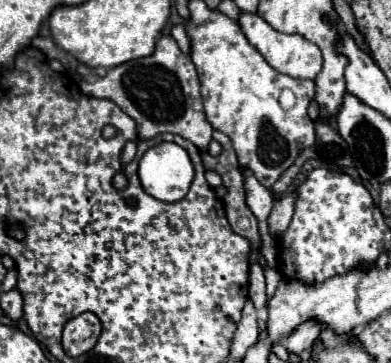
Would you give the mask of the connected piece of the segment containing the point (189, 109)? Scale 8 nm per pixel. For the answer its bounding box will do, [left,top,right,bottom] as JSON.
[80,36,212,152]

